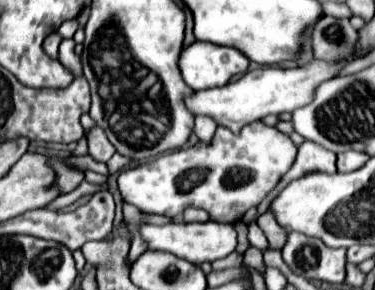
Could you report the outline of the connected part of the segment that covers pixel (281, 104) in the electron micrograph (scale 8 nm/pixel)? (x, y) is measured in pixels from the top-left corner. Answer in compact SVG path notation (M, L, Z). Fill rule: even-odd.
M313 60L305 66L293 66L293 68L279 68L279 66L259 66L255 70L245 72L239 80L229 82L221 88L207 88L195 92L191 98L187 98L189 110L199 116L207 114L215 118L217 124L227 126L231 132L239 132L249 122L255 122L259 118L265 118L269 114L283 114L293 112L313 100L313 94L317 86L325 80L335 78L347 60L339 60L337 64L329 64L323 60Z

